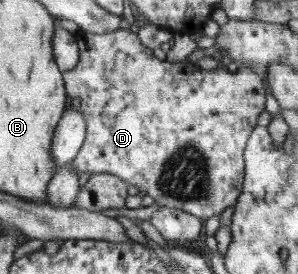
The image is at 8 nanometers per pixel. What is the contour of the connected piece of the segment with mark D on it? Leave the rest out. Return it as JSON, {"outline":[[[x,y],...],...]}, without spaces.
{"outline":[[[120,29],[102,35],[78,31],[76,36],[81,51],[80,63],[74,69],[63,72],[70,99],[79,98],[80,109],[87,119],[87,139],[80,153],[75,157],[74,168],[76,168],[76,172],[79,175],[91,173],[112,174],[121,177],[126,183],[137,186],[140,189],[140,194],[151,196],[159,207],[183,209],[204,222],[214,215],[220,215],[228,207],[232,208],[236,205],[242,195],[245,180],[246,161],[244,161],[244,154],[247,143],[251,138],[251,133],[265,116],[266,89],[263,89],[262,76],[248,67],[241,68],[236,72],[229,72],[225,67],[206,71],[187,60],[170,62],[165,59],[157,59],[150,48],[142,45],[135,30]]]}

